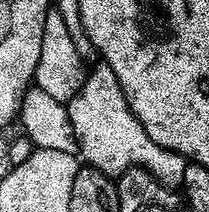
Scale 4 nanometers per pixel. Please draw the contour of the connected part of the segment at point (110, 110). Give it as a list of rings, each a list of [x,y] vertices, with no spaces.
[[[101,62],[95,65],[87,73],[76,96],[66,105],[73,122],[74,138],[77,139],[79,148],[79,159],[87,167],[97,168],[102,174],[113,178],[119,178],[123,172],[131,168],[145,168],[155,180],[159,176],[176,176],[176,168],[188,168],[189,161],[185,160],[183,156],[179,156],[174,150],[166,150],[162,146],[158,146],[158,142],[154,142],[154,138],[150,138],[150,134],[146,134],[146,130],[142,130],[142,122],[138,122],[138,118],[130,110],[130,106],[126,102],[126,94],[122,94],[122,86],[118,82],[118,78],[114,78],[114,70],[110,70],[108,64]]]

